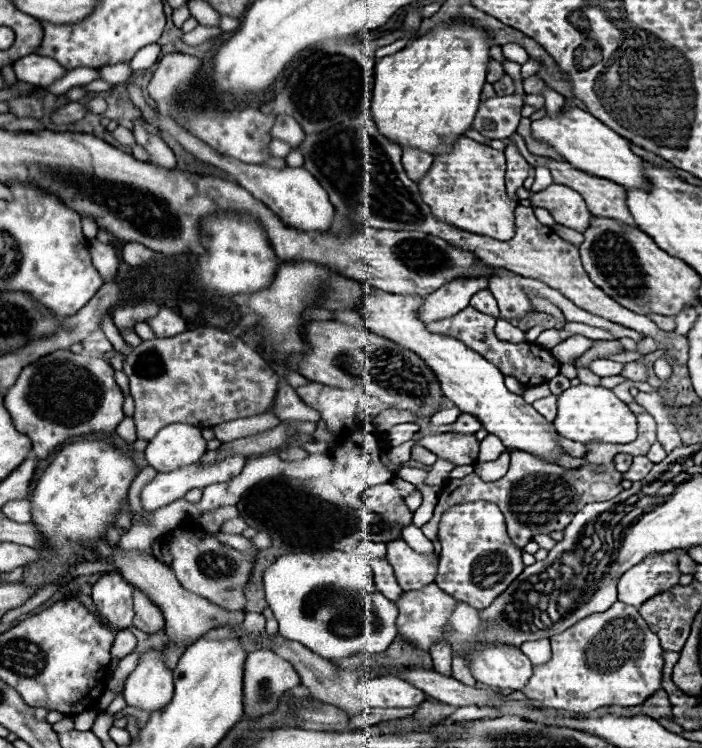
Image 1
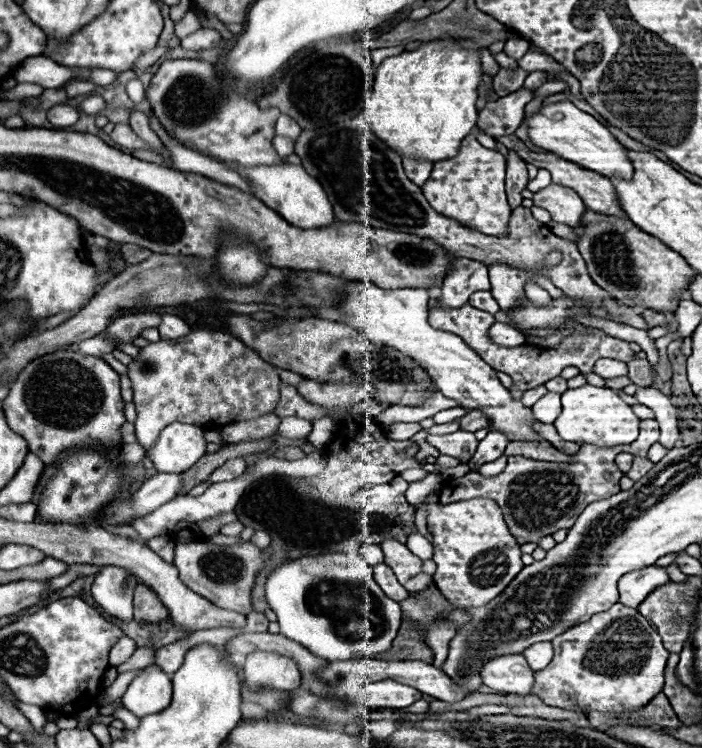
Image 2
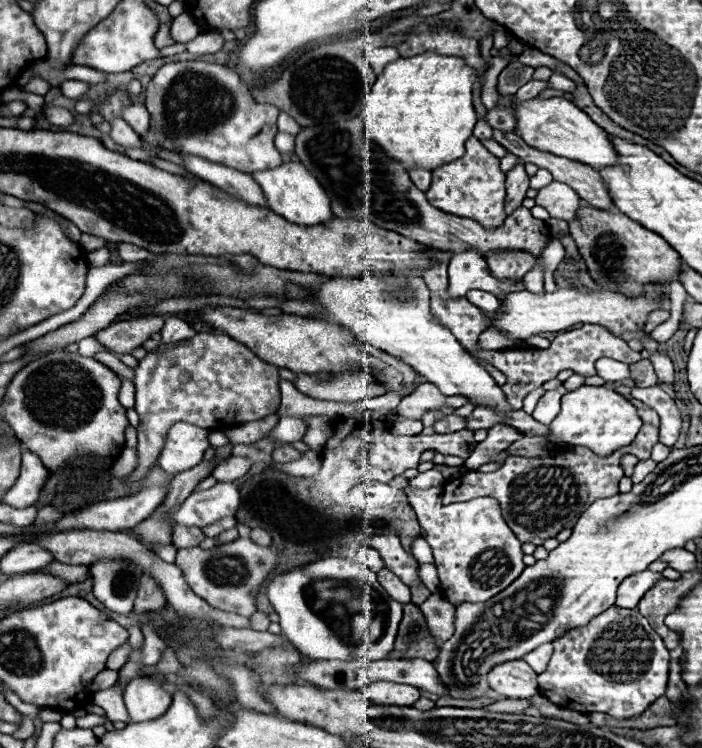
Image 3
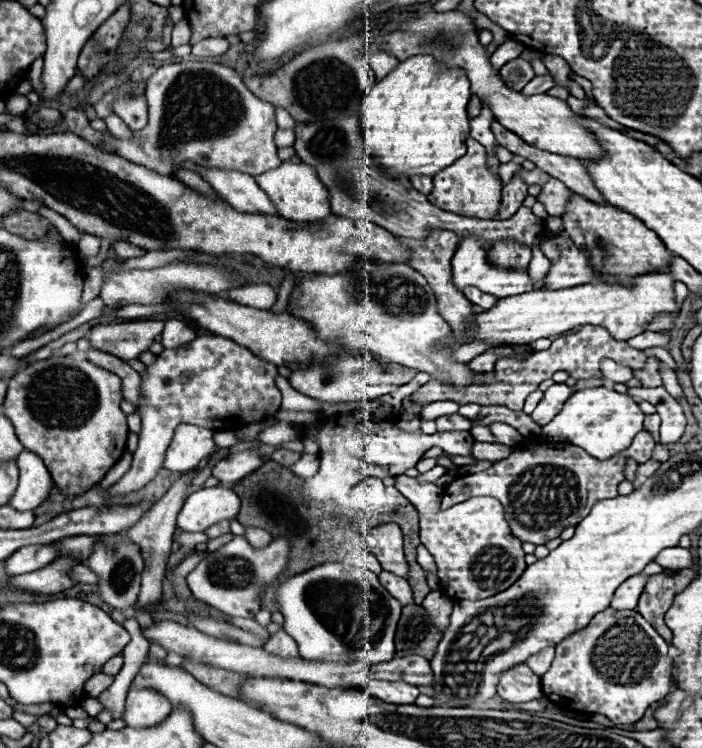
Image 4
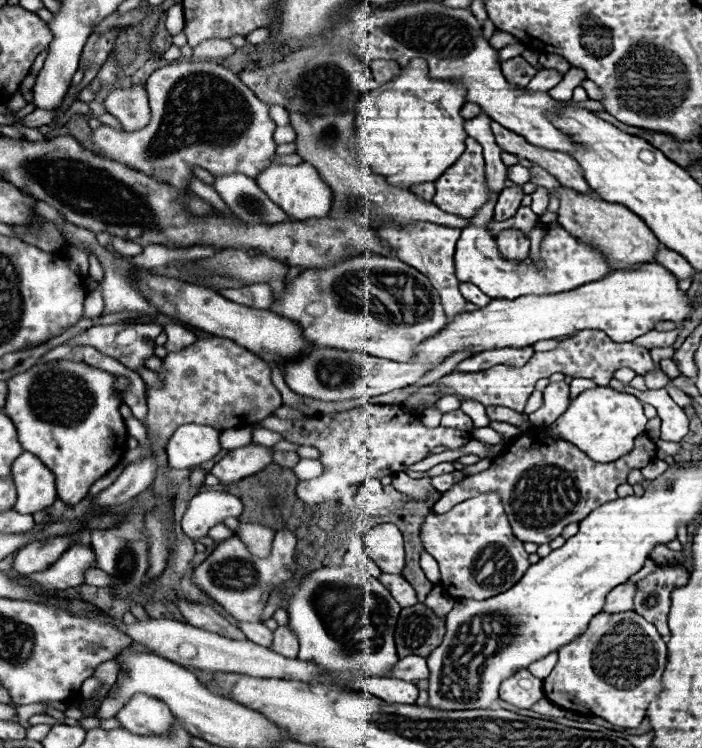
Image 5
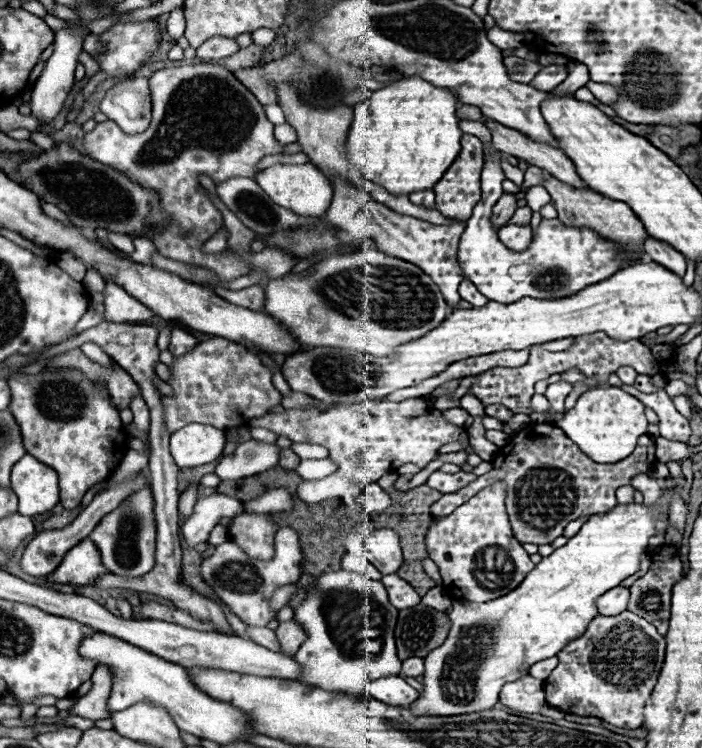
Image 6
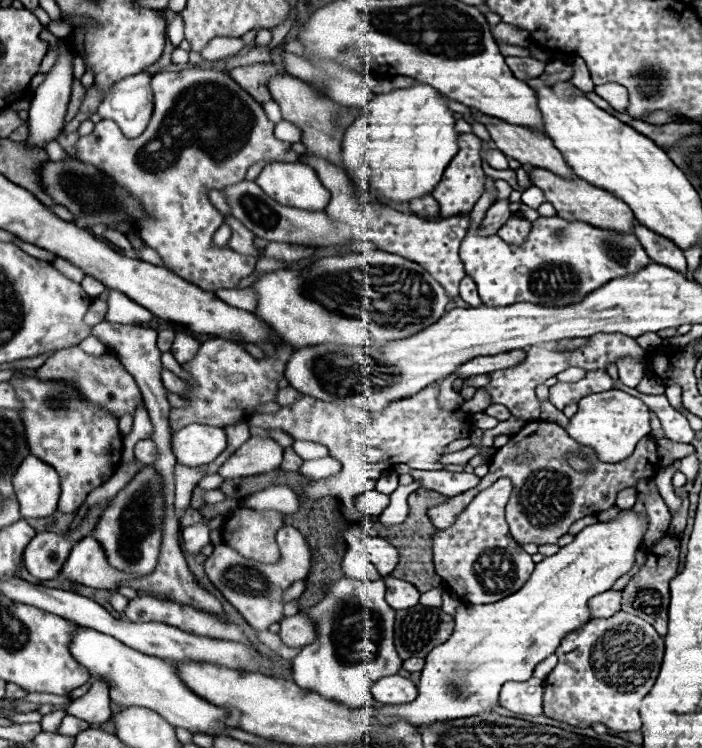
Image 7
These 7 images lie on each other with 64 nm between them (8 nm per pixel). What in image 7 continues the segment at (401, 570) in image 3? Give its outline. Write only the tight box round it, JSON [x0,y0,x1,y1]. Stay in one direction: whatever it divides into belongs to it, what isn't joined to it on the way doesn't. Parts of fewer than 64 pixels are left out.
[364,536,398,576]

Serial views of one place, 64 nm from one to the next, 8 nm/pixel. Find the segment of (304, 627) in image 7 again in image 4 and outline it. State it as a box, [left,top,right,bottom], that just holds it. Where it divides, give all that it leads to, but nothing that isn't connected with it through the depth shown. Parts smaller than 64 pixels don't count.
[264,628,298,658]

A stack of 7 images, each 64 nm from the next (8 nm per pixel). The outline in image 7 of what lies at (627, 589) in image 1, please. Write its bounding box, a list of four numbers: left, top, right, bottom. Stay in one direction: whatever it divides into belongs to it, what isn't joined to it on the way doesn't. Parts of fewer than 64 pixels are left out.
[588,592,620,620]

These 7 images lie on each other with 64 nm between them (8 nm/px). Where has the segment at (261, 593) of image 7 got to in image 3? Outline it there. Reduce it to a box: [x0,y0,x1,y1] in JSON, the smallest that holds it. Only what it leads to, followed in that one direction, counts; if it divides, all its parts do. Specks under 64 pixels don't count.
[176,538,278,616]

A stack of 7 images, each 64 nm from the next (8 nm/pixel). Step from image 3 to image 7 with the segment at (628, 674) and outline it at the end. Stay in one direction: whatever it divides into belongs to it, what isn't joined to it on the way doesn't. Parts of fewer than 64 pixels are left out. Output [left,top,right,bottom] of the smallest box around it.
[544,612,664,732]

